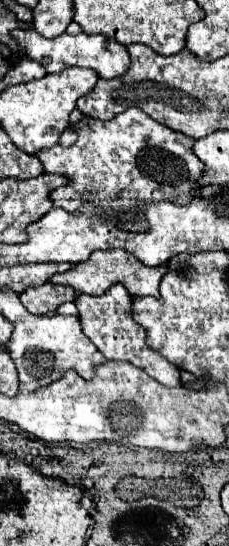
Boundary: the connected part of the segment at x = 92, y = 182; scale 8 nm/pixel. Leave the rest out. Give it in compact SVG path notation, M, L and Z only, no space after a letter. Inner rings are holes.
M127 108L107 122L83 116L79 122L69 124L67 130L77 136L71 148L55 144L49 150L35 152L45 172L69 180L49 194L53 206L73 212L73 208L81 206L81 200L93 200L101 208L133 208L133 204L145 200L187 204L199 192L197 176L201 176L203 164L177 140L175 130L153 122L139 108Z

